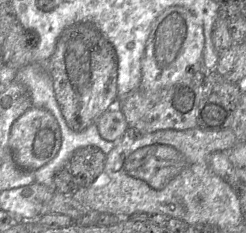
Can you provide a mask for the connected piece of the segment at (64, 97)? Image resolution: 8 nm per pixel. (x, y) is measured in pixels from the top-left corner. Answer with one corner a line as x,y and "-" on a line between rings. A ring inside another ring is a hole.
76,23
65,29
47,62
54,94
67,126
81,132
118,104
118,57
112,43
91,23

